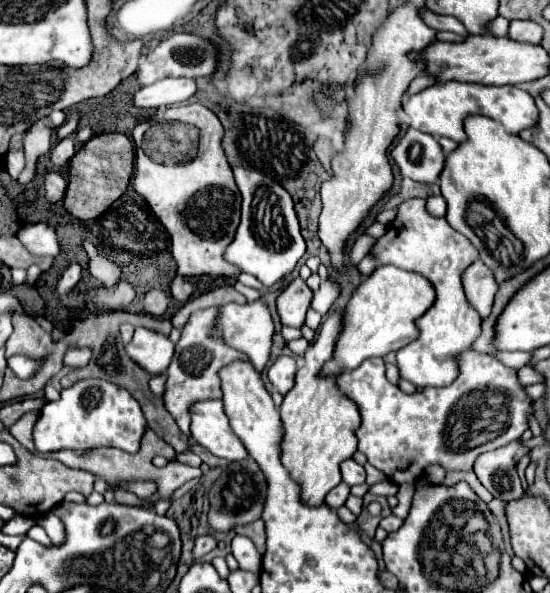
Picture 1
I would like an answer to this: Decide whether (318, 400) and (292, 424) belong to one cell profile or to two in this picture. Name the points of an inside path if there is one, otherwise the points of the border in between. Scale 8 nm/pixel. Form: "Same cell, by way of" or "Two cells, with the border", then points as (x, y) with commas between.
Same cell, by way of (304, 414)

